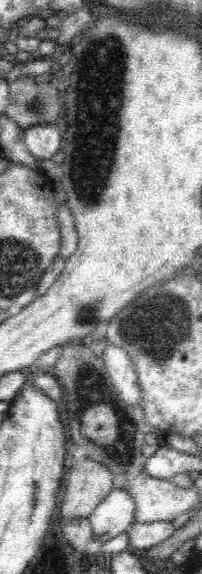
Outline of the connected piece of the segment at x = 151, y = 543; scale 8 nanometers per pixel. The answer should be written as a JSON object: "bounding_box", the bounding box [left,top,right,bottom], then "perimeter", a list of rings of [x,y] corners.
{"bounding_box":[128,522,176,552],"perimeter":[[[132,522],[128,528],[128,538],[132,544],[132,552],[146,552],[158,544],[162,544],[164,540],[168,540],[176,528],[172,522],[158,522],[158,524],[140,524],[140,522]]]}

